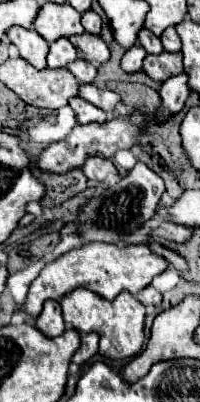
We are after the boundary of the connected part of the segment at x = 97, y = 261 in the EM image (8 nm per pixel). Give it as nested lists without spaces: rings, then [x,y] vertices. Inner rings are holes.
[[[87,243],[83,247],[71,249],[57,257],[53,263],[47,263],[39,277],[31,283],[29,295],[25,299],[23,309],[37,317],[41,313],[41,307],[47,299],[59,301],[65,293],[69,293],[75,287],[85,287],[91,289],[93,293],[105,297],[105,299],[115,299],[117,293],[123,289],[129,291],[131,295],[137,295],[141,289],[145,289],[155,275],[163,273],[169,267],[167,259],[153,253],[149,245],[109,245],[109,243]]]

